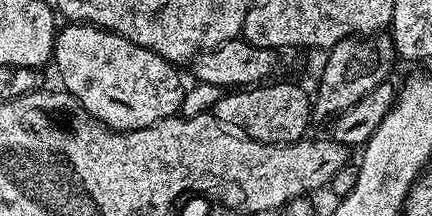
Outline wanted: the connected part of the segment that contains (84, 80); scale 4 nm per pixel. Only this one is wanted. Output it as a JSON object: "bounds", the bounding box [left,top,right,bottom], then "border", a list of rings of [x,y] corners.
{"bounds":[52,23,186,131],"border":[[[73,23],[56,32],[53,40],[52,62],[57,63],[57,71],[61,74],[60,86],[74,95],[81,103],[81,108],[97,122],[108,127],[110,131],[134,131],[147,125],[155,125],[164,119],[172,119],[180,112],[181,99],[186,88],[181,87],[181,79],[177,76],[178,68],[159,57],[154,51],[135,45],[121,35],[114,35],[100,27]]]}

